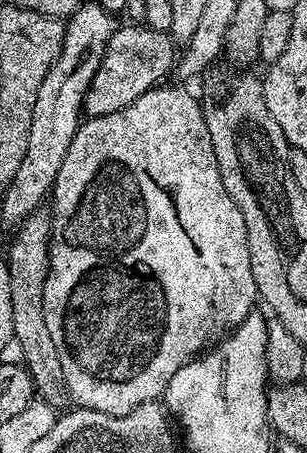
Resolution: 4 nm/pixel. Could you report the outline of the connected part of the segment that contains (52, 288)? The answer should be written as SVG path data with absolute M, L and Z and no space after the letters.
M167 86L152 87L137 97L133 105L125 105L125 109L117 113L84 118L69 145L69 153L65 153L65 161L61 161L61 170L49 196L51 257L49 277L45 281L45 325L49 325L53 345L57 345L57 357L61 357L61 373L65 373L71 403L97 413L124 415L137 409L137 405L156 402L181 365L202 356L212 345L236 331L241 321L252 314L254 307L251 306L257 303L253 269L249 265L245 217L223 184L217 153L213 153L213 141L205 125L202 102L179 87Z

